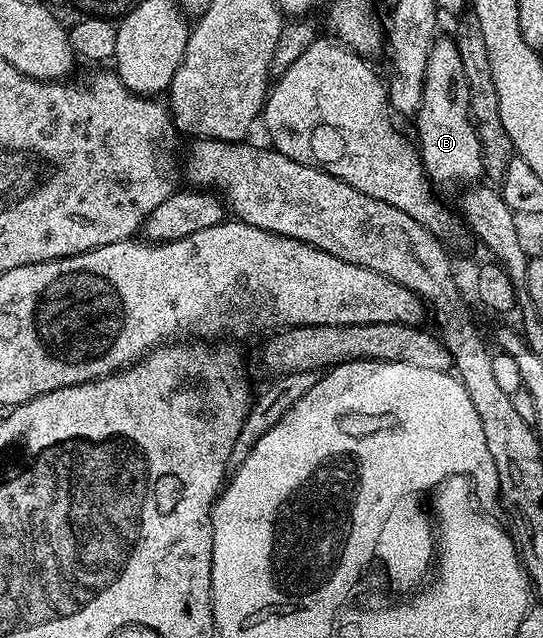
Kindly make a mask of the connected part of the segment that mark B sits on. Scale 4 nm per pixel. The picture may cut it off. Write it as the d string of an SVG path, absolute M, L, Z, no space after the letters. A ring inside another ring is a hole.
M437 35L428 50L424 93L420 109L414 114L415 120L416 136L420 139L420 160L433 185L452 184L455 180L476 182L484 176L482 150L470 114L469 83L466 82L458 46L451 35Z

